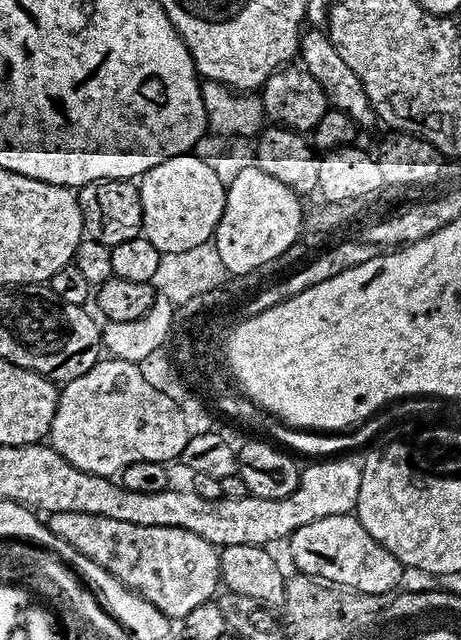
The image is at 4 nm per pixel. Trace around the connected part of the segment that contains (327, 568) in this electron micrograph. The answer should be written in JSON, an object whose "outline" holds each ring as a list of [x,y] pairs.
{"outline":[[[330,515],[326,519],[314,519],[314,523],[298,527],[298,531],[287,538],[287,545],[299,572],[319,577],[322,581],[349,585],[358,591],[391,594],[406,574],[405,566],[393,553],[386,551],[382,543],[369,535],[355,515]]]}

